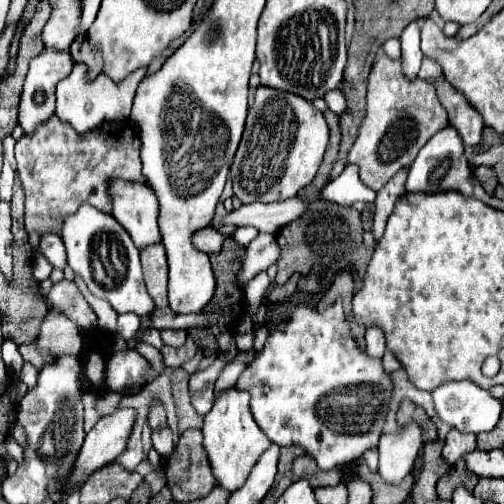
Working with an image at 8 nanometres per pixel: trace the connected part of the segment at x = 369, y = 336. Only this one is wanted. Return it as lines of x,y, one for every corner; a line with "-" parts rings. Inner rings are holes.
368,327
366,329
366,353
374,359
382,359
384,351
386,351
384,333
378,327

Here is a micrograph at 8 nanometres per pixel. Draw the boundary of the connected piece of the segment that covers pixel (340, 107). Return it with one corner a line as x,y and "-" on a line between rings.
334,89
332,93
326,93
324,101
326,101
328,109
338,113
338,115
342,115
346,111
346,99
344,99
344,93
340,89

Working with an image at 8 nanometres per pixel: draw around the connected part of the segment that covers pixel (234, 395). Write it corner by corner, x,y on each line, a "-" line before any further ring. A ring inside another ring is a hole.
228,389
222,393
216,401
210,413
204,417
204,449
212,467
212,475
216,479
216,485
226,489
228,493
234,493
244,485
248,473
260,459
260,453
272,445
272,441
258,429
252,413
250,413
250,393
248,391
238,391
238,389

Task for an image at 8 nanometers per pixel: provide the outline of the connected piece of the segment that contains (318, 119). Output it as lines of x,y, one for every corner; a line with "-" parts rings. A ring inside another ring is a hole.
260,85
256,89
254,105
248,111
240,147
230,167
234,195
242,203
274,203
294,197
314,179
326,151
326,143
326,119
310,101

